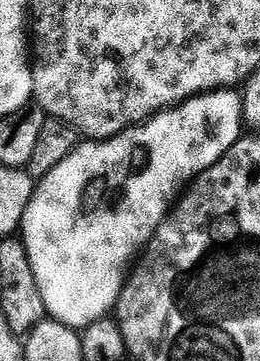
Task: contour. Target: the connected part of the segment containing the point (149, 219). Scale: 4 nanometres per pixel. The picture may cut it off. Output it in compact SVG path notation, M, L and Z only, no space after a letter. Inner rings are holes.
M234 89L214 90L210 94L200 94L197 98L188 99L178 108L164 110L150 119L142 128L132 129L127 133L127 142L123 142L123 150L115 150L123 159L123 166L115 166L115 170L107 170L102 174L103 186L95 186L91 194L95 194L95 210L103 216L91 218L91 230L83 234L83 238L67 238L60 246L59 242L28 242L25 251L29 259L29 267L35 275L40 294L44 298L44 308L54 321L67 325L69 329L82 332L95 322L102 322L107 314L116 309L123 287L127 285L129 271L133 263L151 245L156 232L167 221L177 199L202 174L212 170L228 152L244 137L243 99ZM123 194L131 194L131 208L121 216L119 200Z

